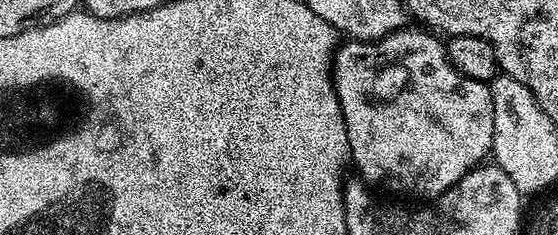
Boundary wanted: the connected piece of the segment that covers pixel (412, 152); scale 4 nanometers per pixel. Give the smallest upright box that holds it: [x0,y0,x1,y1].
[331,25,493,201]

